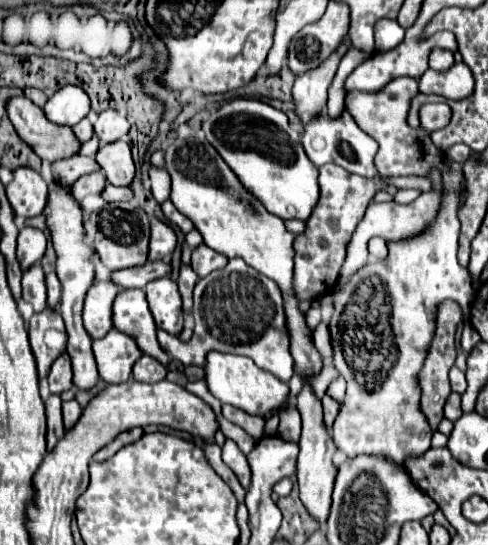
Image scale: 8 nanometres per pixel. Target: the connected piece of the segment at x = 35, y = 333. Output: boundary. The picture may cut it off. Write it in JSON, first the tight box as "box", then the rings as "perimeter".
{"box":[28,310,66,388],"perimeter":[[[44,310],[42,314],[34,314],[28,322],[28,338],[32,354],[36,358],[38,378],[44,388],[50,366],[66,350],[66,330],[62,316],[56,310]]]}

